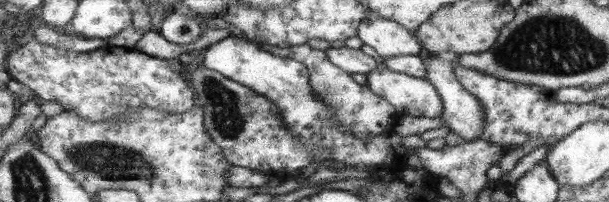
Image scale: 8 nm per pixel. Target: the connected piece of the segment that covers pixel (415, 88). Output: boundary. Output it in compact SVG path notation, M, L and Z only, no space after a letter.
M379 65L366 77L369 88L387 99L400 116L442 117L443 98L427 78L399 73L386 65Z

